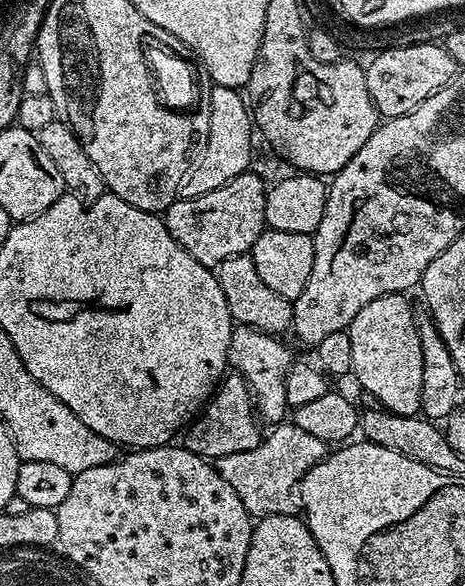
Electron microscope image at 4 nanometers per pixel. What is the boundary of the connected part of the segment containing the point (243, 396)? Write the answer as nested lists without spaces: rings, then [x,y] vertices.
[[[228,375],[216,386],[215,393],[208,398],[195,420],[183,430],[182,444],[185,449],[194,451],[194,455],[209,459],[250,451],[262,440],[259,424],[261,422],[256,406],[252,404],[252,392],[248,390],[248,385],[241,377]]]

